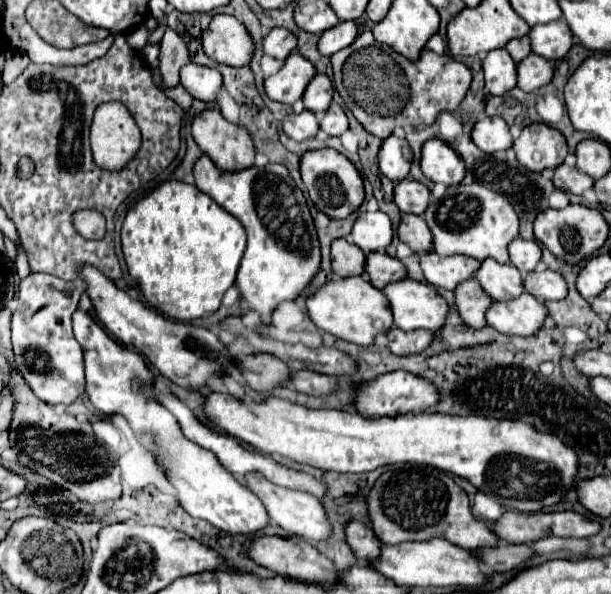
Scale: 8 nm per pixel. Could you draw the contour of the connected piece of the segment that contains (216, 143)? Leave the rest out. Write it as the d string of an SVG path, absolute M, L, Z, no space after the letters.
M207 109L193 121L193 137L221 171L253 167L255 145L245 127L229 123L217 109Z

